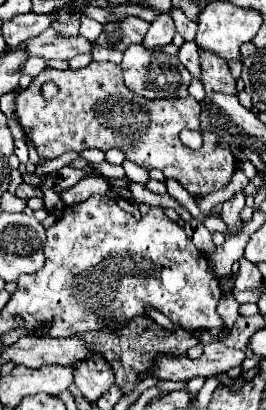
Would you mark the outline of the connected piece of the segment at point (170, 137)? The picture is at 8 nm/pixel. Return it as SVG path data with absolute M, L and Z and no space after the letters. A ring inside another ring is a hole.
M93 60L79 70L55 70L47 66L33 78L29 88L19 92L17 112L25 136L37 146L39 156L45 158L57 158L71 150L81 152L99 148L107 152L119 148L127 160L137 162L145 170L159 168L165 178L177 180L193 196L205 196L223 188L237 170L231 148L213 132L201 130L201 106L195 98L147 100L137 96L123 84L121 68L111 62ZM49 80L59 86L59 92L53 98L41 94L41 86ZM183 128L199 130L203 134L203 146L199 150L189 150L181 144L179 132Z

